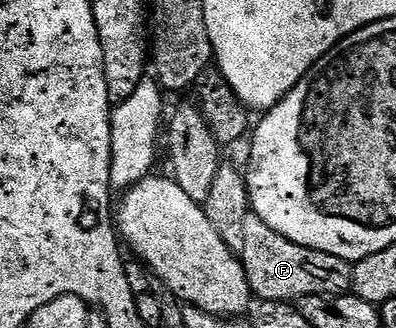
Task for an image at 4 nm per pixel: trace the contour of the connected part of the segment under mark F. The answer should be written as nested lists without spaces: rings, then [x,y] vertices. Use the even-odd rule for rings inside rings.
[[[253,213],[244,221],[244,249],[240,258],[251,292],[262,301],[297,301],[304,295],[344,295],[354,285],[354,268],[347,259],[296,245],[296,241],[288,241],[288,237],[264,225]]]

